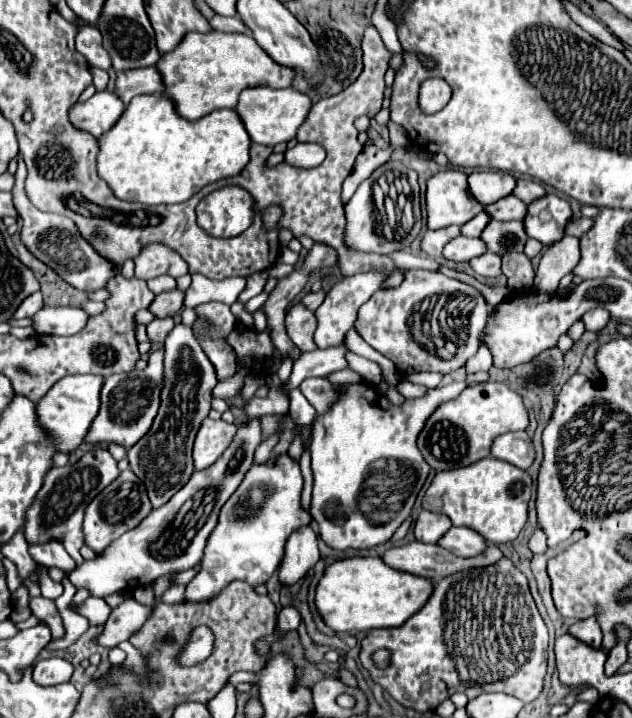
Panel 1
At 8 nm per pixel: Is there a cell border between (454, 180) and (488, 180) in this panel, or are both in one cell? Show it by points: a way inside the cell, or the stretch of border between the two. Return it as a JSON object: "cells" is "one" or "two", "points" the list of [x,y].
{"cells":"two","points":[[468,175],[467,181],[471,195],[473,195],[473,197],[479,203],[482,203],[484,206]]}

